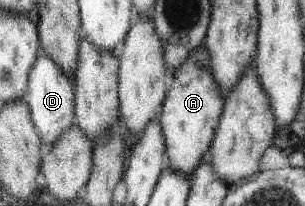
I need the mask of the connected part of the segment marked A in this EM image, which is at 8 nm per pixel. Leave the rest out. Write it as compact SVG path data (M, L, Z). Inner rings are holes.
M203 43L174 71L174 82L166 93L157 116L166 145L165 161L170 168L191 177L194 169L209 154L223 106L224 97L220 85L213 77L210 53Z

